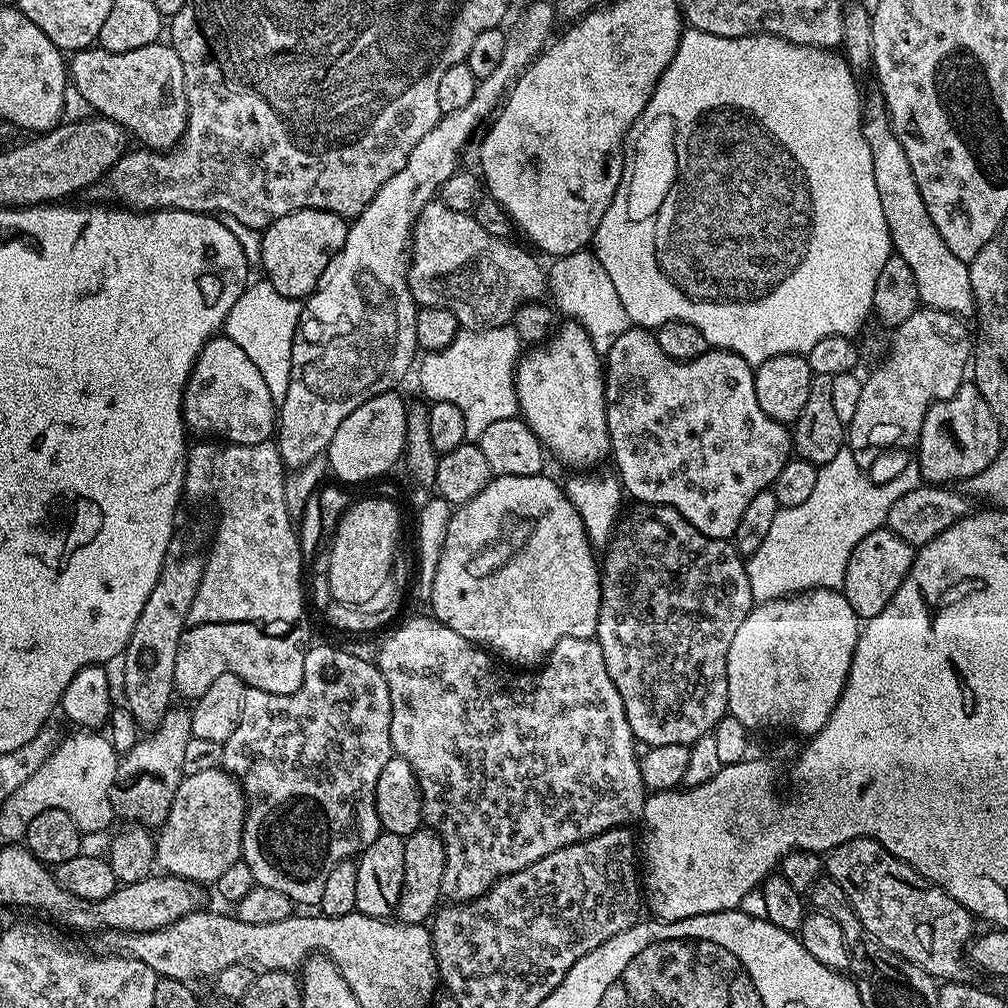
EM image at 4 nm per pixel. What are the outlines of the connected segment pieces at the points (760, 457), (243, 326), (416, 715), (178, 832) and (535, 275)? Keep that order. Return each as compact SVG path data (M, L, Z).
M639 326L628 328L606 353L604 377L604 401L608 404L608 437L612 443L610 456L611 459L616 459L615 471L618 473L623 491L627 495L629 492L633 496L633 501L642 504L661 504L678 510L678 514L682 514L686 522L690 522L698 531L710 538L726 540L735 537L738 522L742 518L742 510L746 510L750 498L754 498L754 494L771 489L794 452L791 431L774 418L770 418L770 414L762 414L762 406L758 406L758 394L754 390L755 377L753 365L747 364L738 354L726 352L723 348L712 348L698 358L681 362L667 356L649 329Z
M260 278L257 284L252 282L245 287L238 302L230 306L230 314L224 319L223 335L246 350L246 358L258 366L270 390L270 398L277 402L286 398L286 390L290 386L290 354L301 307L301 301L278 294L268 279Z
M431 614L412 616L405 624L399 624L397 623L387 633L389 636L381 642L380 660L378 659L380 673L386 678L390 690L390 742L393 753L410 762L418 778L424 824L431 828L444 844L446 870L442 874L442 893L449 901L476 900L501 876L514 874L554 854L554 850L562 850L568 844L577 844L611 828L635 825L635 820L637 823L643 817L646 789L640 773L638 751L636 752L638 741L632 735L630 722L626 722L622 694L618 694L618 686L610 682L610 673L606 671L606 658L602 658L602 646L595 638L567 636L562 638L562 642L558 642L558 646L554 646L554 650L539 670L509 670L497 663L485 649L462 638L462 634L450 630L450 626L446 626Z
M223 767L214 770L201 770L199 774L185 776L178 786L178 794L174 794L174 802L170 802L170 814L166 822L160 825L156 841L157 865L170 876L182 880L192 880L201 886L212 886L222 873L230 870L234 862L242 858L242 834L244 833L244 813L246 801L244 790L240 787L235 775L224 771Z
M425 204L412 227L412 251L408 266L410 294L420 308L445 308L458 318L461 328L502 328L513 323L522 304L540 302L546 296L546 272L527 247L508 244L505 237L490 234L478 226L475 215L450 210L450 206Z

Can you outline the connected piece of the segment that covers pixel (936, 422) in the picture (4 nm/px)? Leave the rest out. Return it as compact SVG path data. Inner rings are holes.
M965 382L945 400L934 402L926 410L926 418L920 427L920 479L932 486L948 486L951 480L966 482L974 474L982 474L990 462L1000 453L1002 429L1000 423L990 414L986 398L971 382Z

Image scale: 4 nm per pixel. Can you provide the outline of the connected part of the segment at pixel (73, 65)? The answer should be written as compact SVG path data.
M157 42L142 46L142 50L111 52L99 46L81 48L71 53L67 61L71 87L76 88L85 98L91 111L103 119L118 122L136 139L141 140L145 149L153 152L166 152L174 148L184 136L188 121L188 99L186 82L182 74L182 58L172 49L171 43Z

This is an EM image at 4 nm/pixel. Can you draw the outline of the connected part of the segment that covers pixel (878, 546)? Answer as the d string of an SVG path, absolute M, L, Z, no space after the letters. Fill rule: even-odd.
M886 526L866 534L866 538L862 538L862 542L852 548L850 562L846 562L842 591L846 602L850 602L850 610L854 610L861 621L866 622L886 610L890 598L894 598L898 586L902 586L902 578L906 578L910 570L913 555L913 545L898 538L898 534Z

